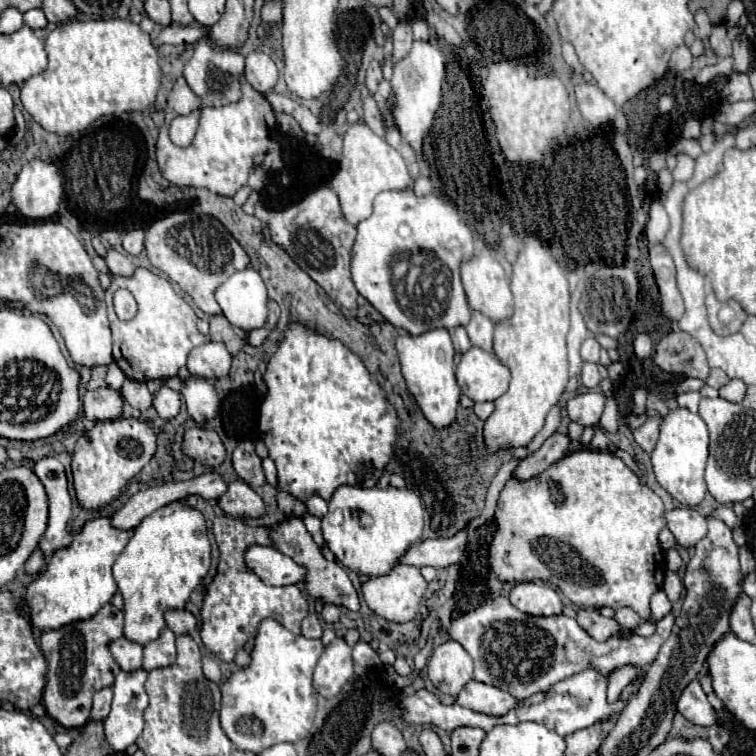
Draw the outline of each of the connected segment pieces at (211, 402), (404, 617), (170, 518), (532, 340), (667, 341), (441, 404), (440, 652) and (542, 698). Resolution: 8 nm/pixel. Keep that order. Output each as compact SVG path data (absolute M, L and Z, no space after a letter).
M191 375L187 379L171 377L171 379L165 379L165 383L167 383L167 387L179 391L185 397L187 413L199 425L203 425L215 417L217 407L219 407L219 397L217 397L213 383L209 383L205 377L197 377L197 375Z
M399 563L387 575L371 577L367 583L363 583L361 591L363 591L363 597L373 613L377 613L379 617L383 617L387 621L407 623L417 615L417 609L419 609L419 603L421 603L425 589L427 589L427 581L421 577L417 567Z
M175 501L147 515L113 565L113 577L125 599L123 635L139 639L143 645L157 639L165 627L165 609L183 609L191 591L207 575L209 565L211 543L207 539L205 517L199 509L189 507L185 501Z
M525 233L523 237L523 251L513 263L511 291L515 297L515 313L505 321L495 323L493 335L495 355L499 355L499 359L503 359L507 367L511 367L511 383L509 389L499 399L495 399L495 411L485 421L485 443L491 451L499 447L525 447L543 429L547 413L559 401L559 395L569 381L565 347L565 335L569 331L569 283L565 271L561 269L549 247L543 245L543 241L535 233Z
M673 331L659 341L655 363L669 373L683 371L687 377L695 377L701 381L707 381L709 377L705 351L699 347L699 343L695 343L695 339L683 335L683 331Z
M431 329L421 335L397 337L397 353L401 359L401 371L407 381L409 391L415 395L423 415L433 427L447 427L455 421L455 411L459 405L461 389L455 381L453 363L453 339L447 329Z
M453 639L435 647L427 667L431 683L445 695L457 697L467 681L473 679L473 659Z
M587 667L585 671L555 683L547 693L535 693L529 699L519 701L519 705L515 707L515 715L517 715L519 721L543 723L549 731L555 731L557 735L567 737L567 735L571 735L571 733L575 733L579 729L591 727L599 719L619 715L627 707L629 699L633 695L637 695L637 691L641 687L641 679L633 679L621 691L621 697L615 703L607 703L607 685L609 685L609 673L601 673L595 667Z

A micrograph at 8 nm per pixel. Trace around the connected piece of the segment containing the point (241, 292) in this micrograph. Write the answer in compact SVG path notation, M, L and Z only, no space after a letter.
M251 267L235 271L215 291L217 303L229 323L251 331L267 321L267 289L263 279Z

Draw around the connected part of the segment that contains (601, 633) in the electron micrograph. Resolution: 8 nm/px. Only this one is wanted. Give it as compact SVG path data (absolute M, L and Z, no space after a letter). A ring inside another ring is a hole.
M579 609L577 611L577 621L579 625L597 641L607 641L609 637L629 637L631 631L621 627L615 619L607 619L599 615L599 611L589 611L589 609Z

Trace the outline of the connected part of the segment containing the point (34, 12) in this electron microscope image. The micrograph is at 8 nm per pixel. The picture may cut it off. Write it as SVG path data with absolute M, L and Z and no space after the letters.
M31 9L31 11L27 11L27 13L23 15L23 21L25 21L25 25L31 27L31 29L43 29L43 27L47 27L47 19L45 19L45 15L43 15L41 9Z

